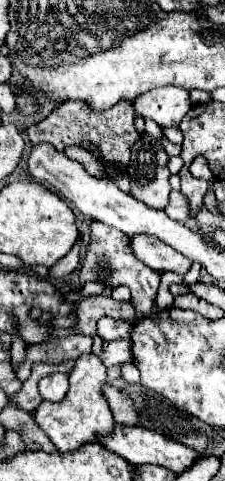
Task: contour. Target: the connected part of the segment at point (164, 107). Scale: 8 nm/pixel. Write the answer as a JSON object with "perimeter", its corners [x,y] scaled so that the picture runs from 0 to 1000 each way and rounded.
{"perimeter":[[[724,179],[627,195],[591,220],[609,241],[671,245],[716,266],[787,266],[804,245],[849,229],[849,208],[831,187],[804,187],[796,179]]]}

